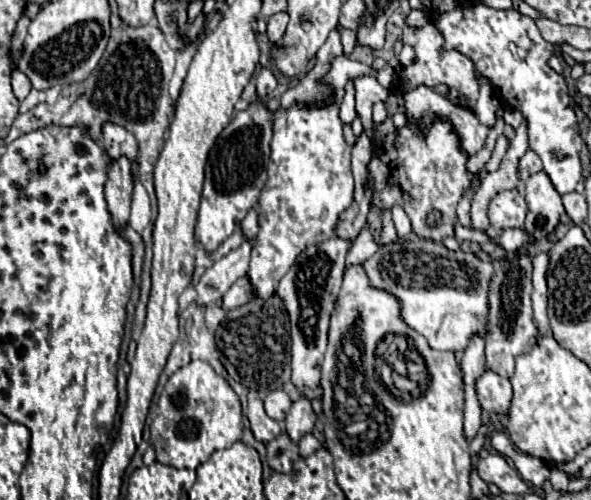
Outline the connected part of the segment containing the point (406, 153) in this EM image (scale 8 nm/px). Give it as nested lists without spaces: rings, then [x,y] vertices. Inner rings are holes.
[[[386,120],[380,126],[374,126],[374,154],[368,166],[370,176],[374,178],[374,204],[384,210],[400,204],[418,236],[440,242],[444,236],[454,234],[454,214],[460,196],[466,192],[472,174],[466,172],[466,154],[460,152],[458,136],[446,120],[436,120],[428,136],[420,136],[418,126],[408,124],[404,130],[394,130],[392,120]],[[430,212],[440,214],[440,222],[432,228],[426,220]]]

